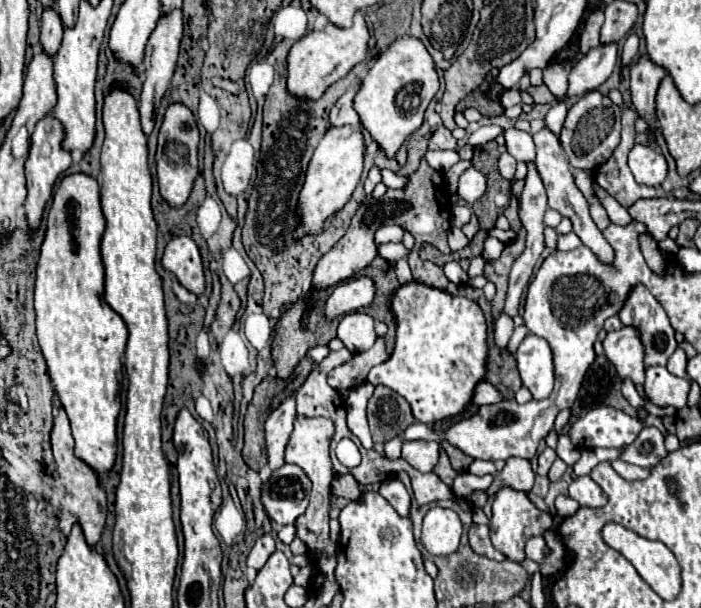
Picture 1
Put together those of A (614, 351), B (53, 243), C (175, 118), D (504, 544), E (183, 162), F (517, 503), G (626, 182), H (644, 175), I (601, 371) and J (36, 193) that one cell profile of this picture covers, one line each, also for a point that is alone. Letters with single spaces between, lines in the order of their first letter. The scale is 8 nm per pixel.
A
B
C E
D F
G
H
I
J

